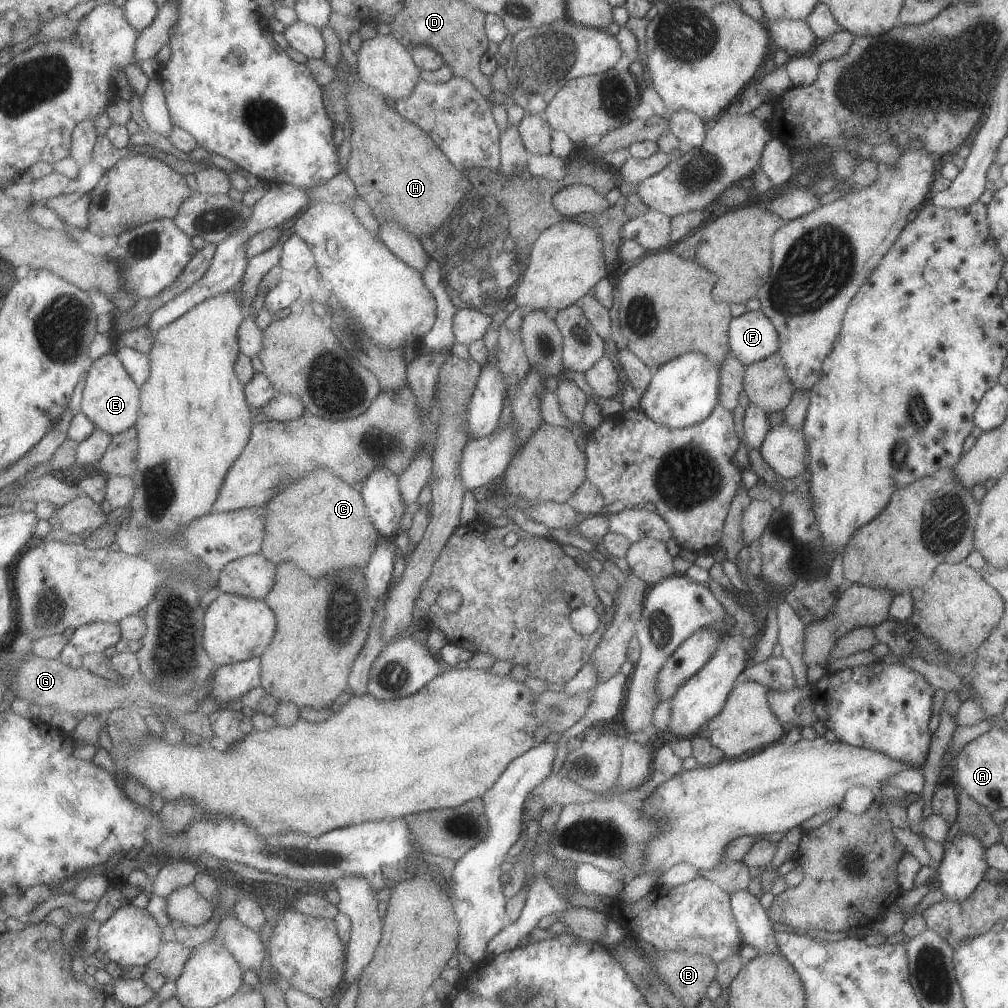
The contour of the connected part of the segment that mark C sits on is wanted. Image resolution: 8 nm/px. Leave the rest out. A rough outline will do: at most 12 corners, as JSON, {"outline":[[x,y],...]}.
{"outline":[[330,467],[264,505],[262,556],[365,572],[383,540]]}

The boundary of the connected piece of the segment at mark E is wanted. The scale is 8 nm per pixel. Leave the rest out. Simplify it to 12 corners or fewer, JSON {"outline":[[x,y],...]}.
{"outline":[[117,352],[88,368],[82,412],[111,436],[138,424],[141,387]]}

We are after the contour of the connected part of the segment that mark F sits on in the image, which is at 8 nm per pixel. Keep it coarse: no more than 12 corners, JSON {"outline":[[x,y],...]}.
{"outline":[[761,312],[729,322],[728,346],[745,366],[774,354],[778,337]]}

